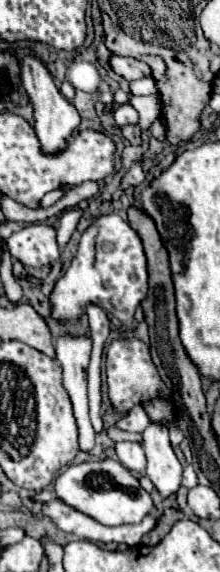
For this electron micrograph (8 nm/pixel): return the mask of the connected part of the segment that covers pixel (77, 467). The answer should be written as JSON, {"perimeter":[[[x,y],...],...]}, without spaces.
{"perimeter":[[[95,460],[71,464],[65,472],[61,472],[53,482],[55,496],[67,506],[91,516],[103,526],[121,526],[121,524],[137,524],[143,516],[153,508],[151,496],[141,488],[139,480],[117,460]]]}

